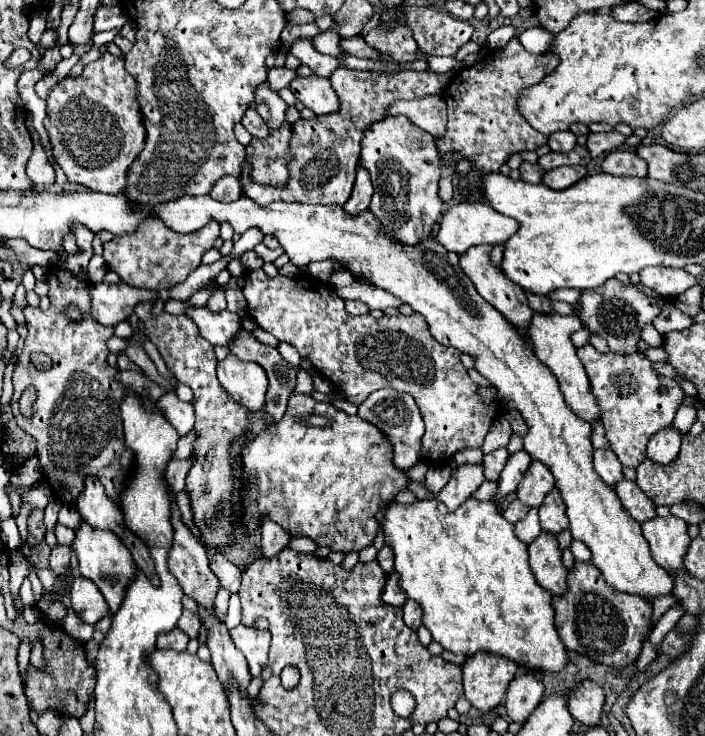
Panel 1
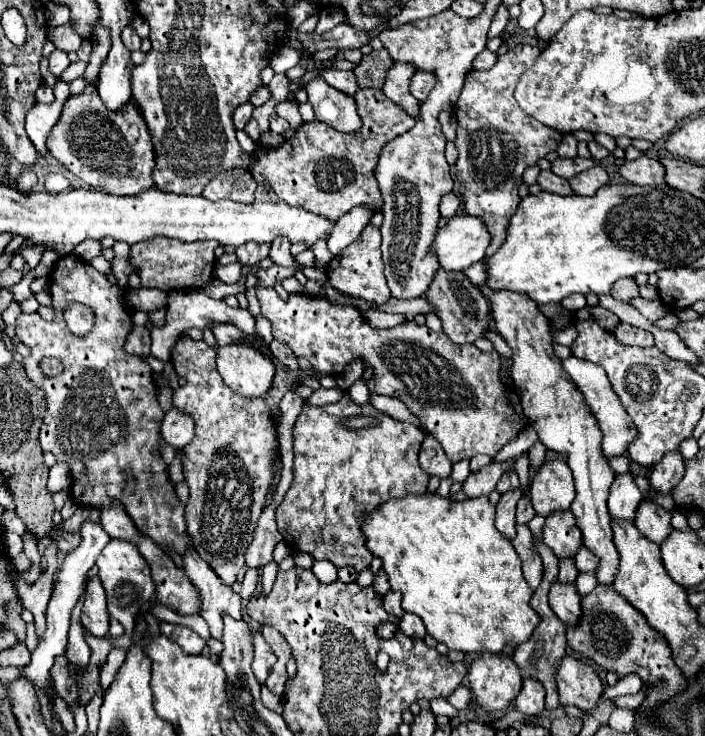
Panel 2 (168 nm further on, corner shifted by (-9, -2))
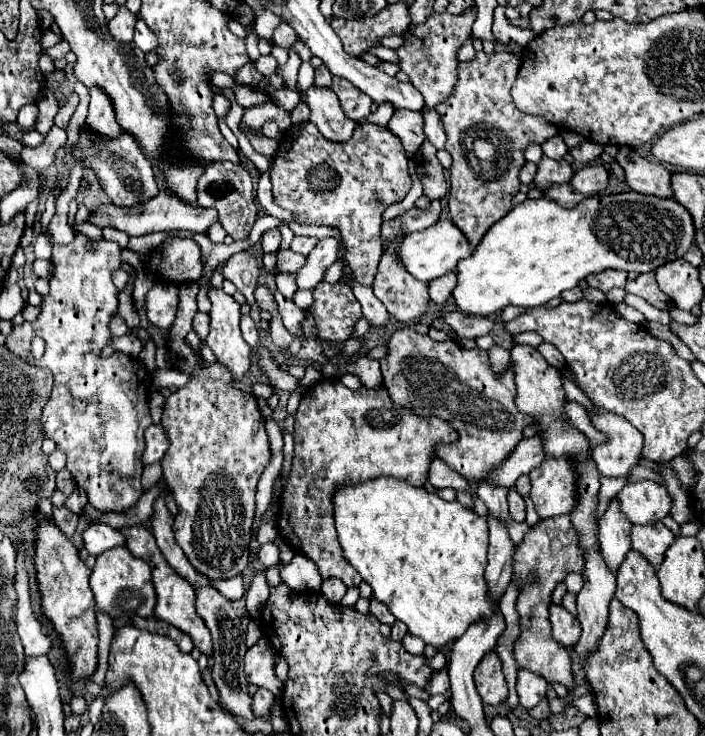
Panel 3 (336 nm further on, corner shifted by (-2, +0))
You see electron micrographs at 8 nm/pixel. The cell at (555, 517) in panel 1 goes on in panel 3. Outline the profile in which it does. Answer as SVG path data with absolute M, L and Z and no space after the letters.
M569 515L539 521L535 527L531 527L525 533L525 541L521 541L521 545L515 545L511 581L519 589L515 609L519 613L519 627L521 627L521 633L513 645L515 661L519 667L545 677L549 683L559 681L565 687L573 685L571 659L565 647L551 637L549 599L557 583L561 583L569 573L583 573L583 567L585 567L585 557L581 553L577 531L573 529Z

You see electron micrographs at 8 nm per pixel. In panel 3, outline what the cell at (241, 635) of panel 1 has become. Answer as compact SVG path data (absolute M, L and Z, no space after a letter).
M259 639L245 655L245 675L247 675L249 683L253 683L257 687L265 687L273 695L279 697L283 693L283 685L275 677L273 657L275 657L275 651L269 645L269 641Z

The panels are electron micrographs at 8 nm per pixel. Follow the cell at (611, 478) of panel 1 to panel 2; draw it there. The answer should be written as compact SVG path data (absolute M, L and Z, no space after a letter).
M620 473L616 475L612 487L610 487L610 497L608 497L608 509L610 515L616 519L634 519L636 507L642 499L642 493L634 485L634 479L630 473Z

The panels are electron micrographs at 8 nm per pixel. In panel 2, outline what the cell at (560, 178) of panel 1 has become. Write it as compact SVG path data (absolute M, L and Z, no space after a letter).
M600 165L570 179L570 187L576 195L594 195L596 189L606 185L606 183L608 183L608 175Z

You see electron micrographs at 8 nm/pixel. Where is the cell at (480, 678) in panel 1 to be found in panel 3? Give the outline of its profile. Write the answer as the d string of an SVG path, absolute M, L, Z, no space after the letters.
M495 651L487 653L481 663L477 665L475 673L475 687L483 703L499 705L507 699L507 683L501 669L501 659Z

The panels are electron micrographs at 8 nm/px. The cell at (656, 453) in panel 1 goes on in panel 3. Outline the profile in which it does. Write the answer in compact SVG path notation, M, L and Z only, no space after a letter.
M637 481L625 485L617 495L621 513L631 521L631 525L647 525L661 521L669 515L673 499L665 485L655 481Z

